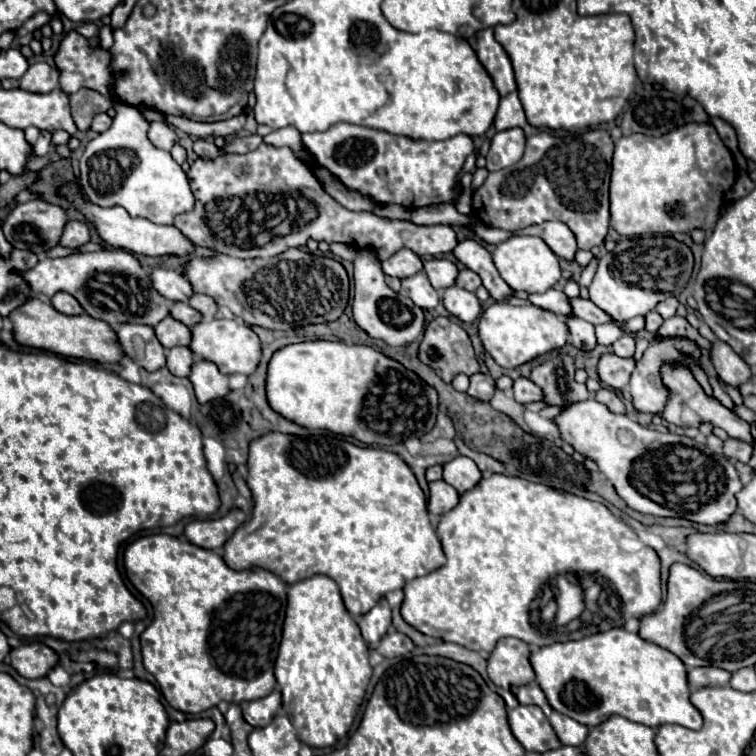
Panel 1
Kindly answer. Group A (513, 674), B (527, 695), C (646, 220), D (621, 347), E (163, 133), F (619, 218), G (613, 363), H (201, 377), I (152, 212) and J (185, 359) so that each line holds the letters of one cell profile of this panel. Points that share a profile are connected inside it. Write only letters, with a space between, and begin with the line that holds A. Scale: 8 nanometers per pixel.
A
B
C F
D
E
G
H
I
J

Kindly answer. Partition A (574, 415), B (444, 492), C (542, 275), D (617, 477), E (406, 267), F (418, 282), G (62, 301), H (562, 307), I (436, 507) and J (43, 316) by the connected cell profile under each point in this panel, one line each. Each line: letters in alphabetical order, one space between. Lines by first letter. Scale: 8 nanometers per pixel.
A D
B I
C
E
F
G
H
J

